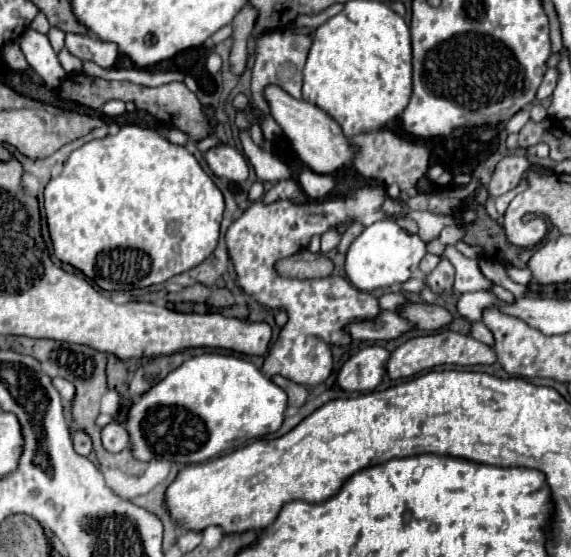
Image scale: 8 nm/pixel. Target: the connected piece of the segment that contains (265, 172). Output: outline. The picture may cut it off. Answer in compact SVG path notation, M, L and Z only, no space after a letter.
M240 130L240 142L242 142L244 154L248 156L250 164L254 166L254 170L262 182L280 182L280 180L292 178L292 170L288 168L288 164L282 162L272 152L264 152L262 148L258 148L252 142L248 130Z

